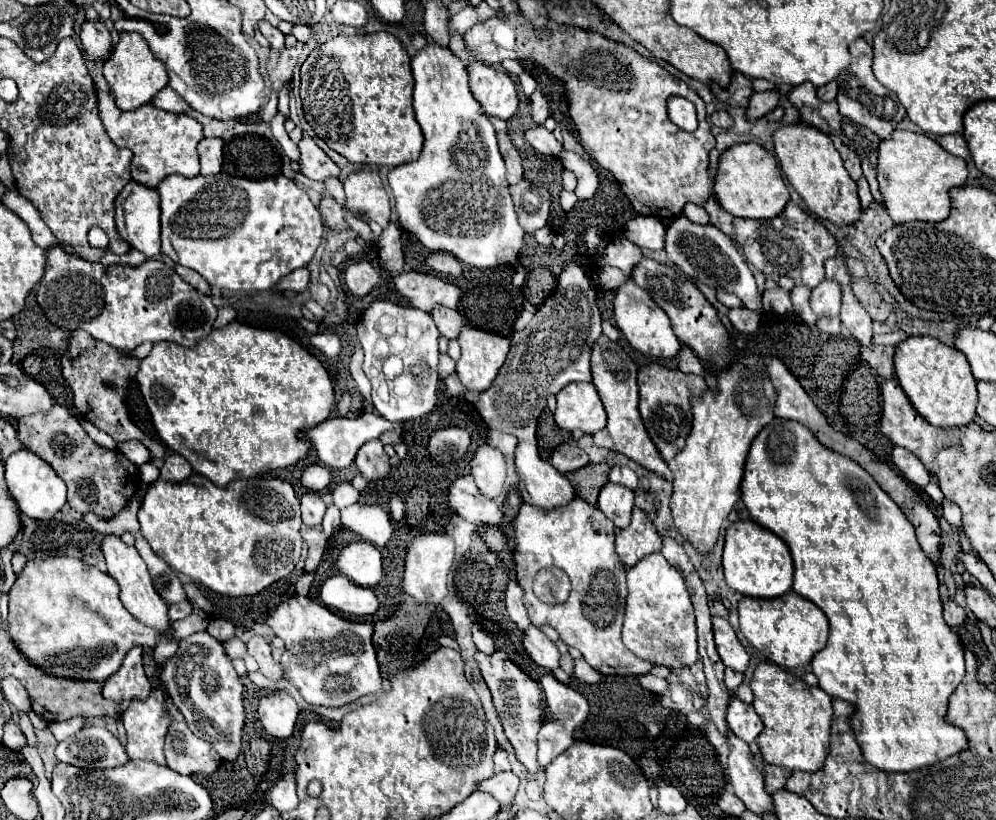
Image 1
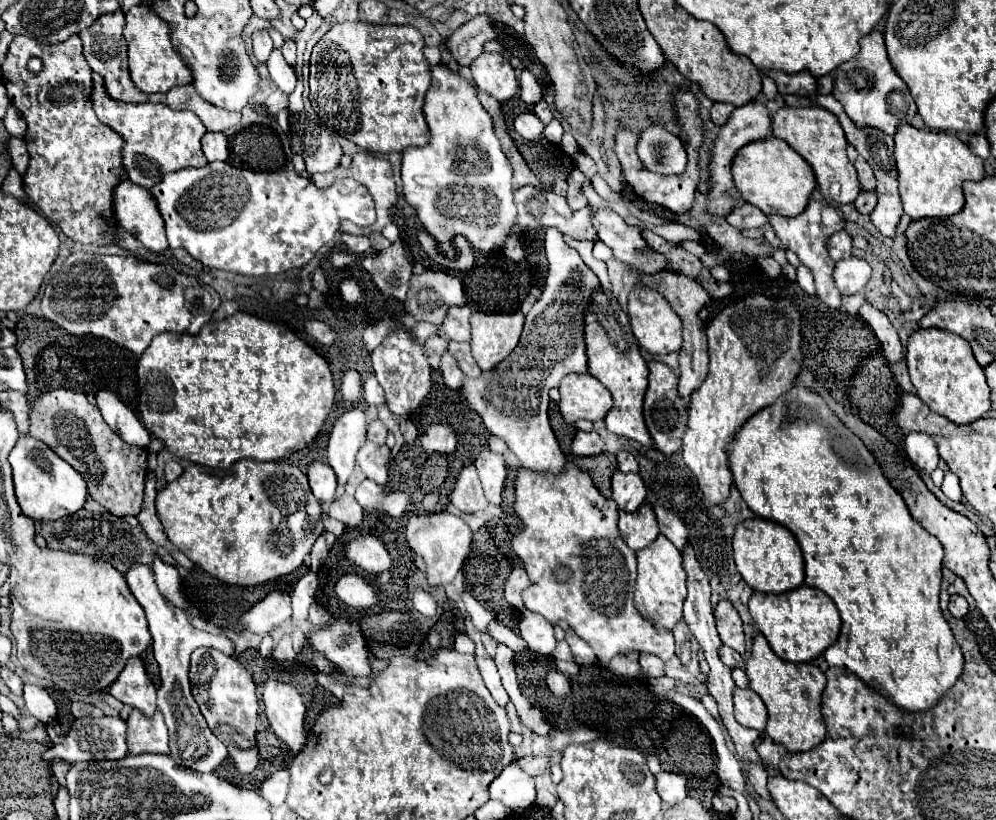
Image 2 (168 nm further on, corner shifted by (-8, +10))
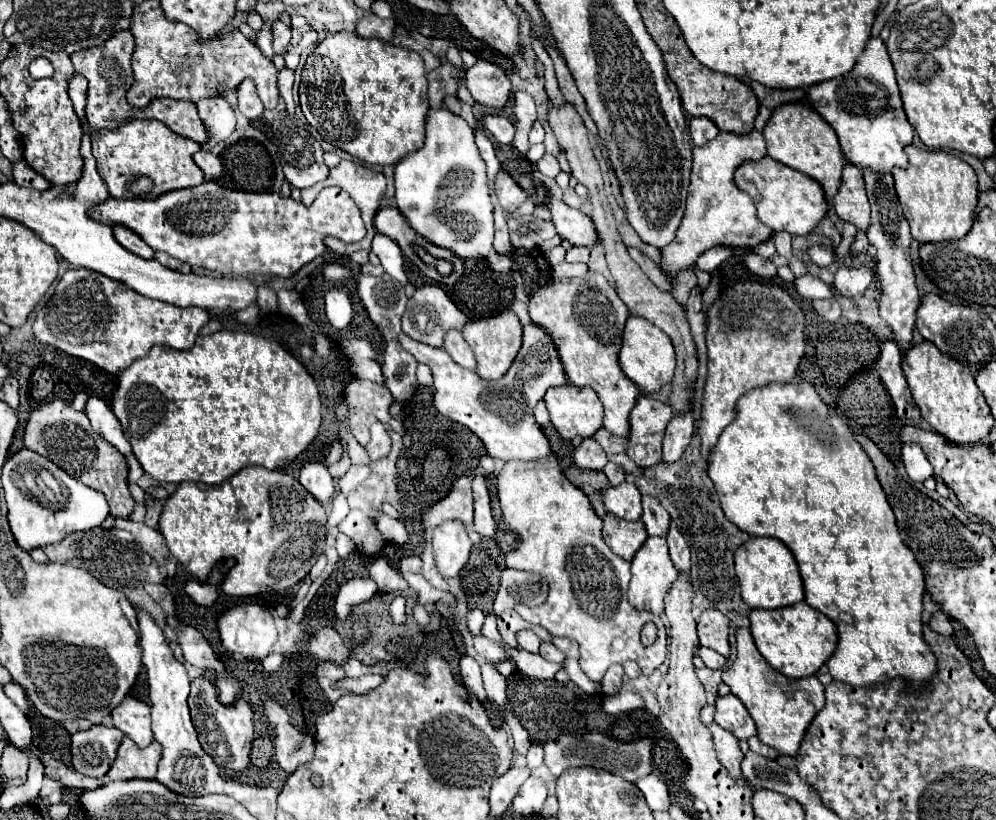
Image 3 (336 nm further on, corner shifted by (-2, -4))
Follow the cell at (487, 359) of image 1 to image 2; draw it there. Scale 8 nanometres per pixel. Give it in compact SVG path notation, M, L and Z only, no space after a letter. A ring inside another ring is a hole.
M475 312L471 316L471 348L483 372L493 370L501 360L505 360L517 346L523 330L523 312L501 312L485 314Z

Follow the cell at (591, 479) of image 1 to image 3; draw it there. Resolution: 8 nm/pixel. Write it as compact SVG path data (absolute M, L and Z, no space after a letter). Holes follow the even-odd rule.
M569 466L565 470L565 476L585 492L585 496L591 500L591 506L593 510L603 518L607 512L603 508L603 500L601 500L601 494L603 490L609 486L609 480L603 472L597 472L597 470L581 470L577 466Z

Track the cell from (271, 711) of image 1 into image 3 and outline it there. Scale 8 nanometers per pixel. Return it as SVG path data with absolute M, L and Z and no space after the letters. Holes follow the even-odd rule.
M269 698L265 704L265 718L273 732L273 748L275 759L285 772L293 772L299 764L305 764L313 756L313 738L307 734L301 734L293 724L289 722L287 710L275 700Z

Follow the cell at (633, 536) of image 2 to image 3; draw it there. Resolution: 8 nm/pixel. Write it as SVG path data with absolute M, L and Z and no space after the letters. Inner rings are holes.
M607 514L603 518L603 538L617 556L631 562L633 556L637 554L637 550L645 544L647 532L645 532L645 524L641 520L619 522L617 516Z

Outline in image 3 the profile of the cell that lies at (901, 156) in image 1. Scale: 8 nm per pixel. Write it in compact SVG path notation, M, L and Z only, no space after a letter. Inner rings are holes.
M907 146L905 154L909 156L909 166L893 168L891 172L903 214L911 226L911 236L919 242L963 238L971 230L979 194L973 168L949 152L919 150L915 146Z

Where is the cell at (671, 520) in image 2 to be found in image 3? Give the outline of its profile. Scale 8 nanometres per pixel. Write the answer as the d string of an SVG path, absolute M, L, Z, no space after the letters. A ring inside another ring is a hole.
M643 496L643 516L641 516L641 520L645 522L649 536L667 538L671 518L667 516L667 510L659 506L657 500L651 500L651 496Z

